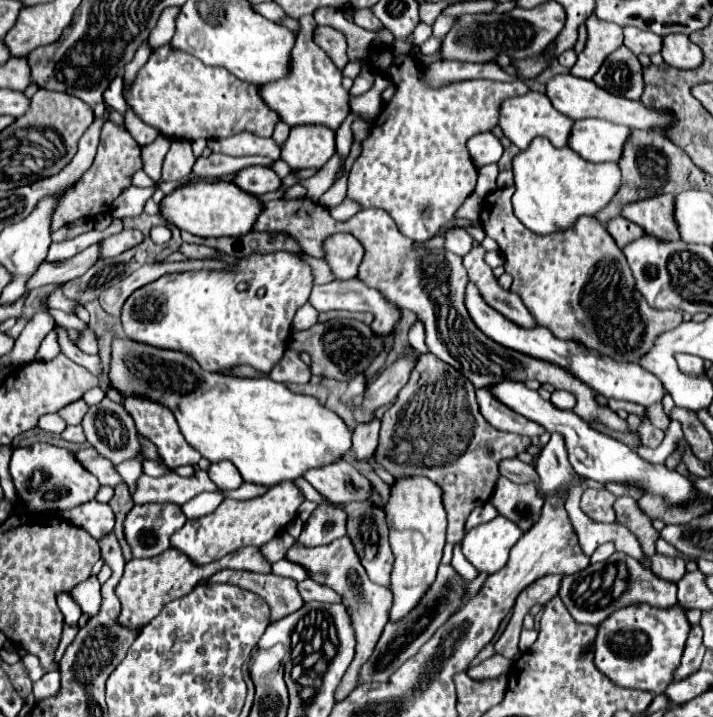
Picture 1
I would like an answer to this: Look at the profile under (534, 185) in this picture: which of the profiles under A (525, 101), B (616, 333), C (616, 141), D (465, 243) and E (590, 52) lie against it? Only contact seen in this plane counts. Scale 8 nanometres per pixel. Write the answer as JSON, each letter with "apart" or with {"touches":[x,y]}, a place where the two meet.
{"A":{"touches":[547,140]},"B":{"touches":[536,232]},"C":{"touches":[588,160]},"D":"apart","E":"apart"}

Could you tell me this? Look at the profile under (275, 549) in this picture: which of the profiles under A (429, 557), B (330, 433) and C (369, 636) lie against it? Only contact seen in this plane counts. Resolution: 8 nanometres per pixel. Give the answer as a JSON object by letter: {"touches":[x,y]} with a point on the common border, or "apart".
{"A":"apart","B":"apart","C":{"touches":[289,547]}}

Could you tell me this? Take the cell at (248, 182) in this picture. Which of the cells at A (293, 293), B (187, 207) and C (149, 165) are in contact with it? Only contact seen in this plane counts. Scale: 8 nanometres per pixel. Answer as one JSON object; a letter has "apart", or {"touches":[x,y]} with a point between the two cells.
{"A":"apart","B":{"touches":[243,189]},"C":"apart"}

